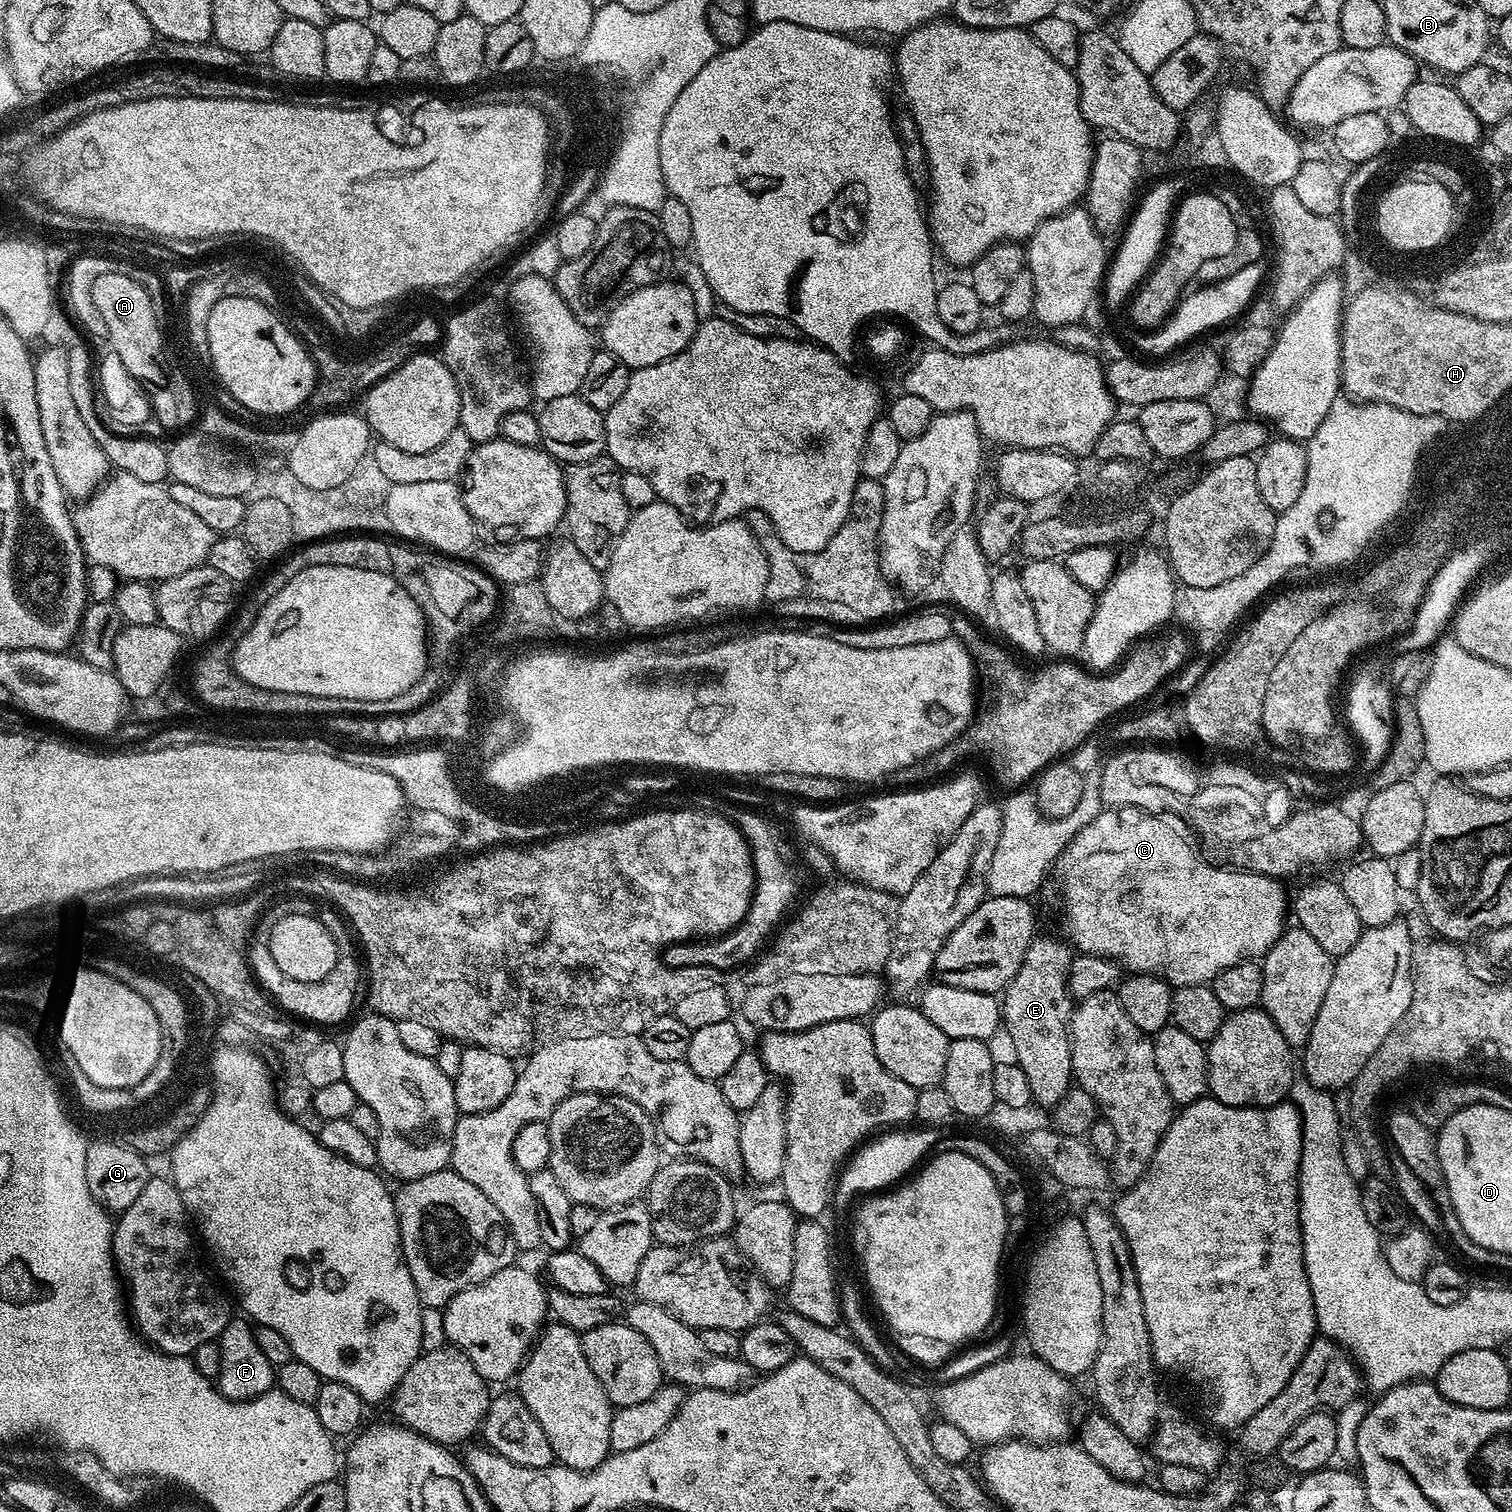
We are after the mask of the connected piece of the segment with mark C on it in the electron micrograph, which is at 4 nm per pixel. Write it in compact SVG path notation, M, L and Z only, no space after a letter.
M1105 807L1099 812L1088 826L1083 826L1074 834L1072 840L1055 860L1050 869L1051 879L1056 879L1056 888L1060 891L1060 904L1064 907L1063 935L1067 943L1077 953L1098 954L1102 958L1110 958L1120 965L1121 969L1132 974L1142 976L1163 976L1165 982L1171 984L1173 989L1194 986L1195 984L1211 985L1212 979L1222 970L1226 970L1235 964L1241 964L1243 960L1255 961L1270 951L1274 942L1284 932L1287 917L1290 912L1290 900L1284 897L1284 888L1279 879L1274 876L1263 876L1260 872L1246 872L1233 870L1228 866L1208 864L1202 860L1197 849L1187 844L1170 825L1159 815L1152 815L1142 809L1129 807Z

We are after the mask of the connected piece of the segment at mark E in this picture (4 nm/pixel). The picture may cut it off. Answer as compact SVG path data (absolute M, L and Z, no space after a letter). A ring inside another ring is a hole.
M1037 935L1026 950L1018 974L1014 974L1002 993L1002 1028L1005 1033L1008 1031L1011 1055L1026 1073L1033 1101L1045 1110L1055 1108L1074 1084L1068 1037L1068 1023L1074 1007L1072 995L1068 993L1068 971L1074 952L1060 940Z

